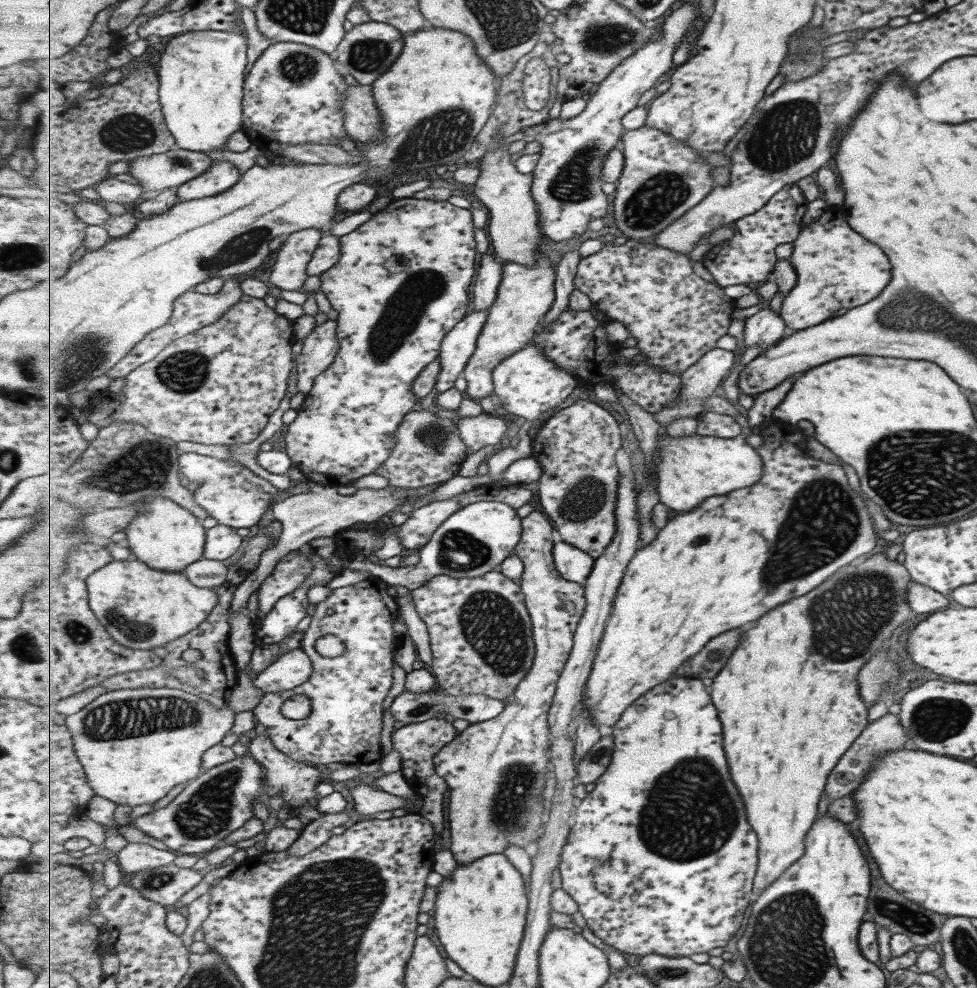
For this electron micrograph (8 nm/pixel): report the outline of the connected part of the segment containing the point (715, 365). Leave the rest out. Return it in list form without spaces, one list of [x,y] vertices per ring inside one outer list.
[[[715,348],[709,351],[703,358],[697,360],[697,362],[687,369],[683,374],[683,393],[677,401],[673,401],[672,404],[661,410],[655,415],[657,422],[661,424],[663,430],[661,433],[667,433],[666,427],[673,422],[673,420],[679,420],[679,418],[695,418],[699,419],[705,414],[706,407],[708,406],[709,398],[720,392],[720,387],[723,380],[729,376],[729,372],[733,370],[737,362],[737,352],[724,350],[723,348]]]

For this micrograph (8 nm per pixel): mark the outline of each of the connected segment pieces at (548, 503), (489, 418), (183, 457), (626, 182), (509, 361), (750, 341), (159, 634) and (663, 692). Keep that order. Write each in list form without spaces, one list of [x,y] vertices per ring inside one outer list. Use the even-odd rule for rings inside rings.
[[[578,400],[568,408],[557,411],[544,421],[533,438],[532,456],[543,465],[538,496],[544,512],[553,520],[562,540],[587,551],[593,558],[603,556],[615,538],[618,526],[619,466],[615,462],[623,446],[621,424],[603,406],[589,400]]]
[[[481,413],[478,416],[462,418],[453,416],[453,419],[461,429],[463,441],[469,445],[469,453],[477,452],[491,444],[498,448],[509,432],[509,424],[495,414]]]
[[[180,453],[179,470],[189,481],[200,482],[200,485],[193,490],[195,502],[201,508],[207,509],[209,516],[216,520],[217,525],[232,526],[236,529],[255,526],[261,520],[261,516],[265,516],[263,514],[272,508],[275,494],[279,492],[277,486],[257,476],[249,467],[211,456]]]
[[[644,125],[637,130],[628,131],[624,135],[622,143],[625,167],[614,194],[613,215],[617,228],[631,239],[650,238],[653,234],[658,235],[678,218],[706,200],[717,187],[715,178],[713,178],[715,167],[704,158],[705,153],[683,140],[674,138],[667,131]]]
[[[530,343],[517,354],[506,358],[494,370],[495,396],[502,407],[509,413],[534,421],[547,410],[557,407],[567,400],[573,390],[583,384],[581,380],[569,373],[555,359],[547,357],[543,347]]]
[[[765,307],[745,320],[744,346],[759,345],[762,352],[765,352],[779,344],[788,331],[789,328],[785,319],[781,317],[781,312]]]
[[[134,557],[103,566],[87,578],[87,587],[91,609],[99,621],[118,644],[134,650],[153,651],[189,635],[219,605],[219,587],[198,587],[185,572],[155,570]]]
[[[676,678],[663,686],[651,690],[635,701],[621,720],[611,727],[615,738],[616,750],[607,772],[595,782],[595,788],[577,803],[576,820],[571,827],[560,864],[563,890],[566,890],[579,904],[580,912],[586,919],[590,930],[607,945],[617,951],[645,956],[650,954],[667,955],[671,958],[709,954],[715,948],[725,948],[737,936],[745,924],[747,908],[752,906],[754,881],[758,873],[759,838],[751,824],[747,822],[747,812],[743,798],[731,780],[727,754],[723,750],[723,724],[719,720],[719,710],[713,706],[709,692],[701,680]]]

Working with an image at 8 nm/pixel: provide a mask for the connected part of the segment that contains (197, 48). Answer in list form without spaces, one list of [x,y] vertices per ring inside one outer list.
[[[245,28],[239,30],[239,34],[217,30],[187,32],[167,43],[159,61],[159,94],[167,127],[176,139],[177,148],[201,153],[228,150],[233,134],[244,129],[244,86],[249,71],[249,44],[249,32]]]

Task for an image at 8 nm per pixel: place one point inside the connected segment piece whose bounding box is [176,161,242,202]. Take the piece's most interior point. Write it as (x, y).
(223, 176)

